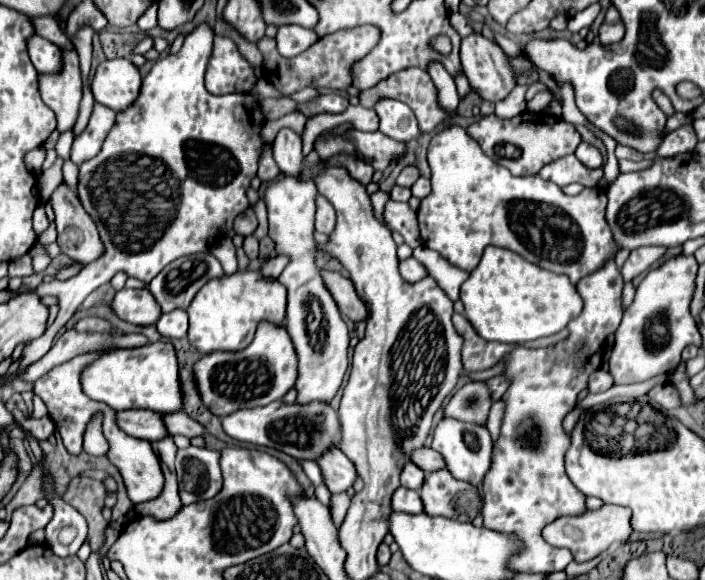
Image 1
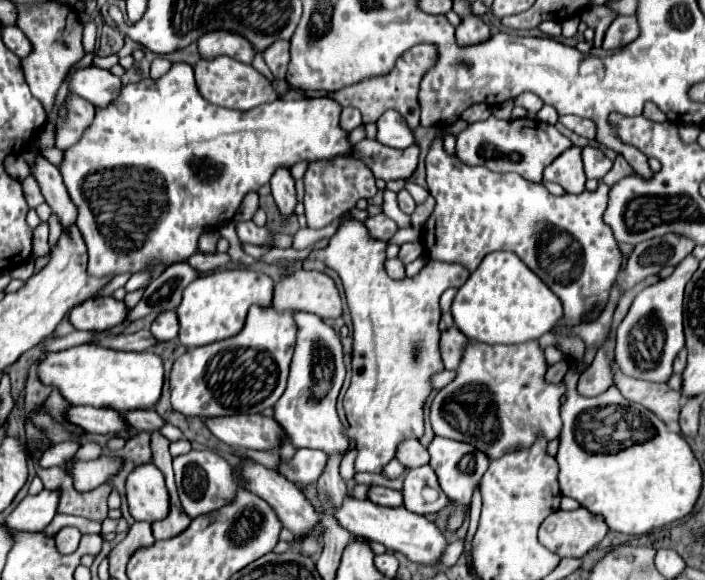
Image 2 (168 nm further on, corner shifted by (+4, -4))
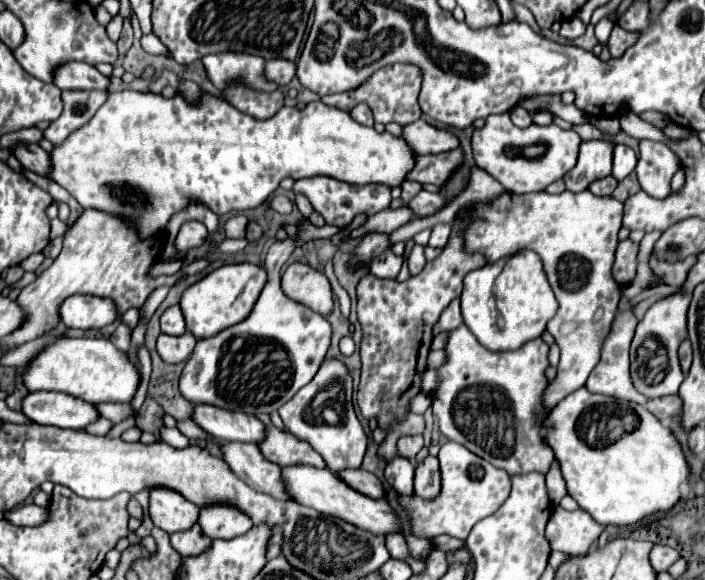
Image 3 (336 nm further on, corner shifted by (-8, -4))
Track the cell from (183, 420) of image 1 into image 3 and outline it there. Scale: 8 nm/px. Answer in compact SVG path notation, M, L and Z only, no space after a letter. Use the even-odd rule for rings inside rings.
M98 404L96 410L100 412L100 418L108 418L114 424L122 422L126 416L130 416L132 408L130 404Z

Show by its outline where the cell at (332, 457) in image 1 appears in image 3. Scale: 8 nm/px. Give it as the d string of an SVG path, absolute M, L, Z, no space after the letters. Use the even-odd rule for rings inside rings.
M266 426L266 440L260 440L260 450L266 460L278 466L310 464L316 468L326 468L322 456L304 440L298 440L288 430L278 430L276 426Z

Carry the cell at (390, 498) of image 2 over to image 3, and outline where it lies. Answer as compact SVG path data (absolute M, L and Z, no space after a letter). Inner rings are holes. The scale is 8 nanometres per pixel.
M362 468L338 472L338 478L342 478L348 486L352 486L354 490L362 492L368 498L384 498L384 488L382 488L380 480Z

